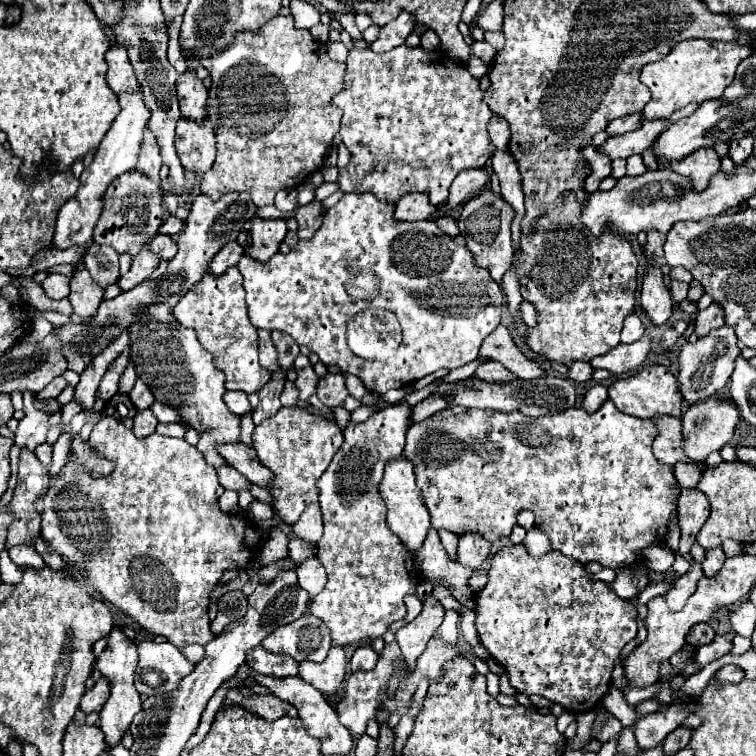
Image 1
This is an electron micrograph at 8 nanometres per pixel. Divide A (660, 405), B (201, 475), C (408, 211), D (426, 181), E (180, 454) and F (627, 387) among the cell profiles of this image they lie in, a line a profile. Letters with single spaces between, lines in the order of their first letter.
A F
B E
C
D

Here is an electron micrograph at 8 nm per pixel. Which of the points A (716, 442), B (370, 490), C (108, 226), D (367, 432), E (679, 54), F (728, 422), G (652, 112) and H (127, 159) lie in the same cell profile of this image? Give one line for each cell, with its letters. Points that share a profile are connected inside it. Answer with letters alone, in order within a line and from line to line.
A F
B D
C
E G
H

